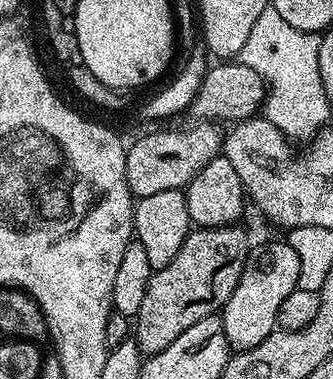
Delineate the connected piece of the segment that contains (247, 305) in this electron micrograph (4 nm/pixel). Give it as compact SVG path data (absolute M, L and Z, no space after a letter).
M282 239L271 240L268 244L259 244L256 248L254 245L254 247L248 251L247 261L241 270L241 278L237 282L233 294L229 294L229 302L223 307L221 313L227 345L231 347L232 350L235 352L249 350L253 346L265 342L265 338L269 338L269 334L276 331L279 322L277 310L281 310L281 302L285 302L285 298L289 298L289 294L293 294L293 290L297 288L298 270L300 270L300 268L301 262L297 258L296 251Z

